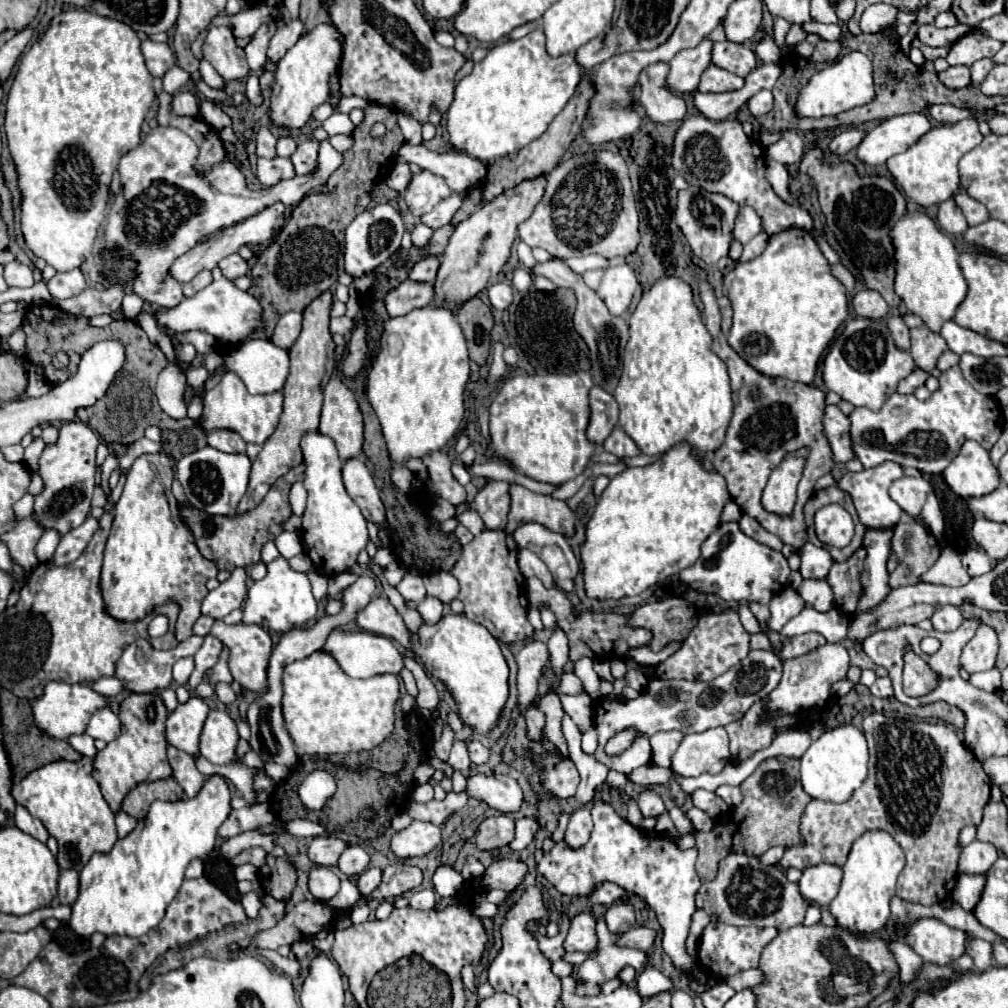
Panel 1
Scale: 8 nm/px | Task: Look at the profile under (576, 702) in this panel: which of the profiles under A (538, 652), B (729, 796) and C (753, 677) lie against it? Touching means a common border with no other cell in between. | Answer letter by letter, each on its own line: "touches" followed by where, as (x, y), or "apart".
A: apart
B: apart
C: touches (593, 711)

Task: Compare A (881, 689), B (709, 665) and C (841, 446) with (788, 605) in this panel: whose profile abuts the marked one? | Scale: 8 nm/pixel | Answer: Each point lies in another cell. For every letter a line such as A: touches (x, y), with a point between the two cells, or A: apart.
A: apart
B: apart
C: apart

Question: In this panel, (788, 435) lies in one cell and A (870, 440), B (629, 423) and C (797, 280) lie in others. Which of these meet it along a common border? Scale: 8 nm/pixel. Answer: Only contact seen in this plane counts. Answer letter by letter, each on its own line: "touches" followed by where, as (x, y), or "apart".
A: apart
B: touches (728, 377)
C: touches (759, 371)

